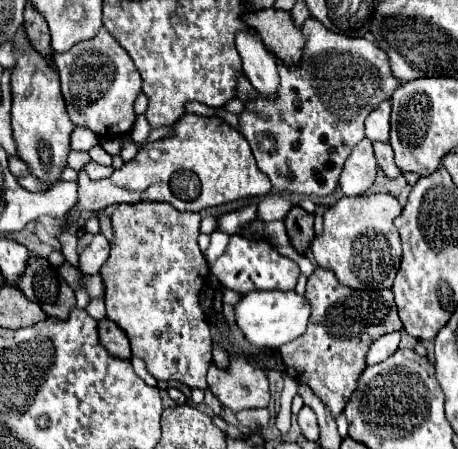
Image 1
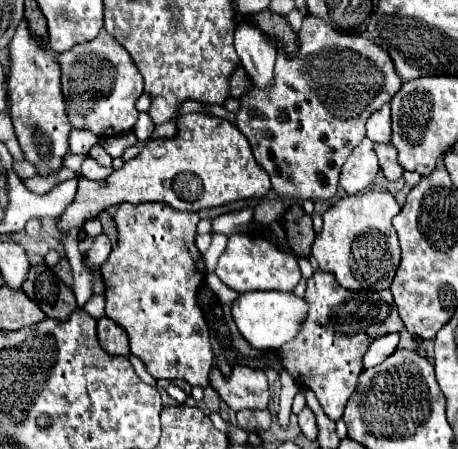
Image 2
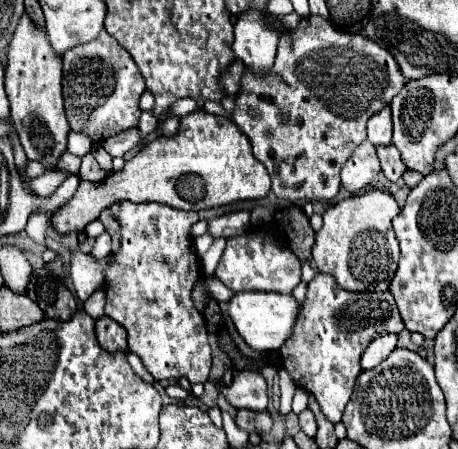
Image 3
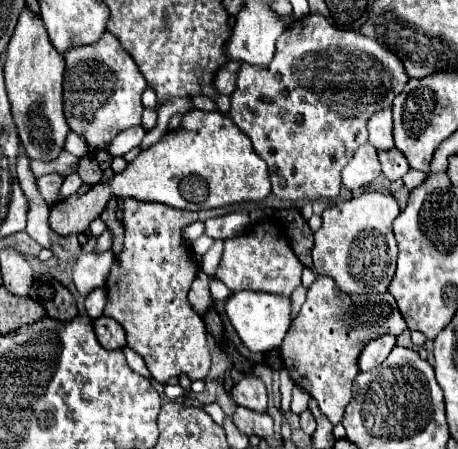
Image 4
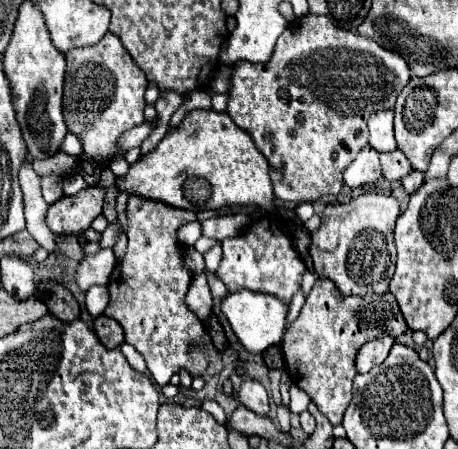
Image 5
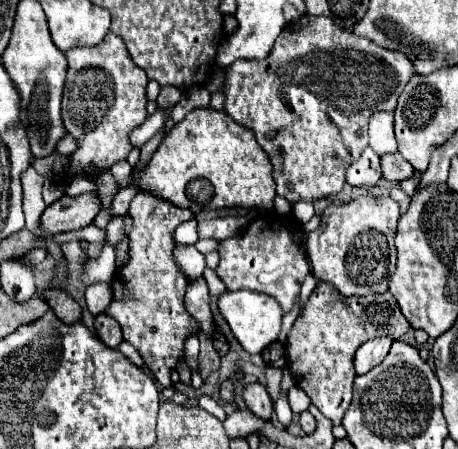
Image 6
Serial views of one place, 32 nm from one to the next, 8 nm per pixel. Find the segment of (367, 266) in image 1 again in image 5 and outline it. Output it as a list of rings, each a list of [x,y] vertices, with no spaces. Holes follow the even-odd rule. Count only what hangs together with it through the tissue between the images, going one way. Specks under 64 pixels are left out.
[[[362,194],[346,204],[328,204],[322,212],[322,224],[310,234],[310,256],[312,268],[318,278],[328,278],[344,296],[366,296],[388,292],[388,282],[396,268],[396,246],[394,246],[394,226],[400,216],[398,202],[386,194]]]

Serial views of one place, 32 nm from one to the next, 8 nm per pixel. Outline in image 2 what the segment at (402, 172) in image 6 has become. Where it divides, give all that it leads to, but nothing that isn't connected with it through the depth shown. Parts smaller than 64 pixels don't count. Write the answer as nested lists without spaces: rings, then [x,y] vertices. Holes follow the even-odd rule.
[[[376,144],[374,150],[376,150],[376,156],[378,156],[378,160],[380,160],[380,168],[382,168],[384,176],[386,176],[388,180],[398,180],[398,178],[402,176],[404,168],[402,168],[400,162],[398,162],[396,148],[394,148],[392,144],[388,144],[388,146],[386,146],[386,144]]]

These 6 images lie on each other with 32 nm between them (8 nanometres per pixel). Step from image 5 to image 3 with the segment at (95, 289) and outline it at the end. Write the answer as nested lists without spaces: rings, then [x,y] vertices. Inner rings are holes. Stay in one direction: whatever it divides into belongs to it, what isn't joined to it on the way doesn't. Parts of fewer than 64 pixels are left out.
[[[96,290],[86,302],[84,302],[84,310],[96,320],[104,314],[104,304],[106,304],[106,296],[104,290]]]

